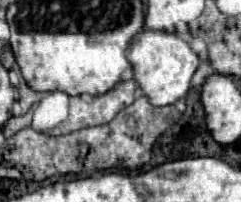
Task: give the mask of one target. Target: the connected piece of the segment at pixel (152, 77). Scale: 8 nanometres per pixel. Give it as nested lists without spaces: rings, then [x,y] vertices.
[[[142,30],[130,44],[128,62],[134,68],[134,80],[154,106],[170,106],[184,98],[190,90],[190,80],[200,66],[200,58],[186,40],[178,38],[176,34],[156,32],[156,30]]]

